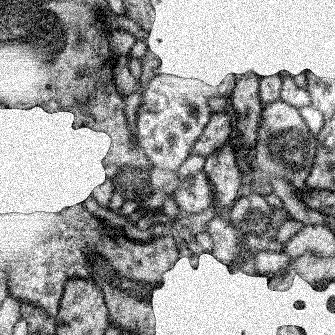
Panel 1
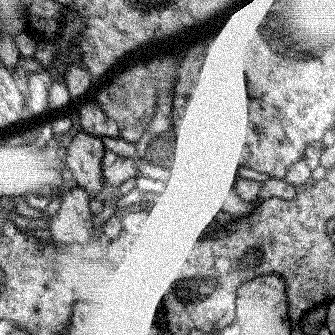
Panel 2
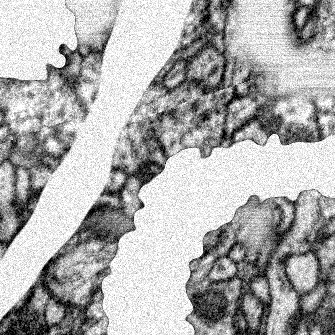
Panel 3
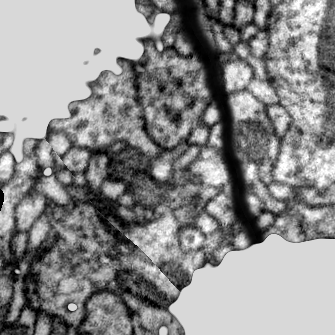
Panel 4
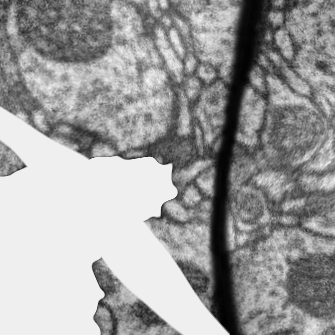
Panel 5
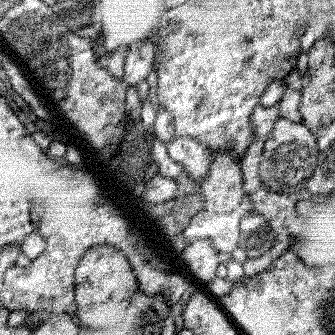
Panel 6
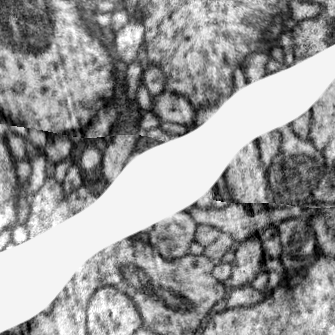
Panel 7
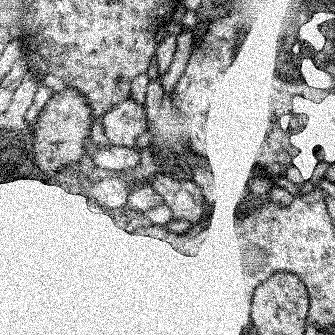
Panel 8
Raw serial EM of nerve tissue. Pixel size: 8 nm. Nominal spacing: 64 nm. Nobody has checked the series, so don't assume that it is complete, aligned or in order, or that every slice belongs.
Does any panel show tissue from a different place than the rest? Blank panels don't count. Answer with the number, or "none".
none

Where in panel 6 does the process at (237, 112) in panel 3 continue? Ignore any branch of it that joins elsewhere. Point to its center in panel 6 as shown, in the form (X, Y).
(159, 189)

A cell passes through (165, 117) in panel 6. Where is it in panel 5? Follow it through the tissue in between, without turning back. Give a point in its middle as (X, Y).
(207, 74)

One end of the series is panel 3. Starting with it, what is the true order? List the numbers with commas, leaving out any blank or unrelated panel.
3, 4, 1, 2, 5, 8, 7, 6

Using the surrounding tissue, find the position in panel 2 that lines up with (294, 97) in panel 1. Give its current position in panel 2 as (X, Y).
(36, 106)

